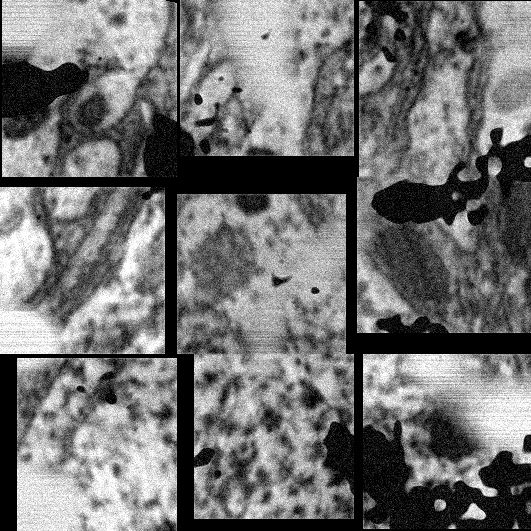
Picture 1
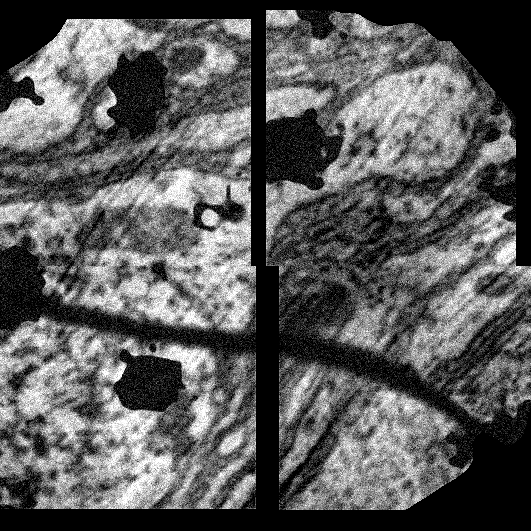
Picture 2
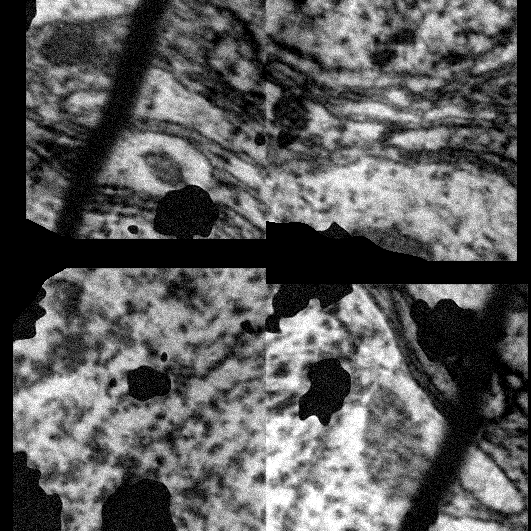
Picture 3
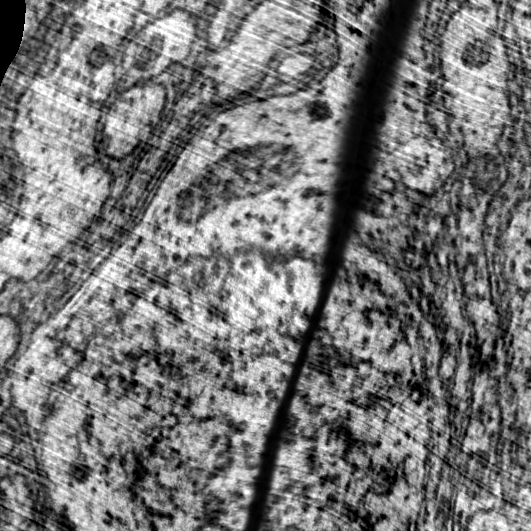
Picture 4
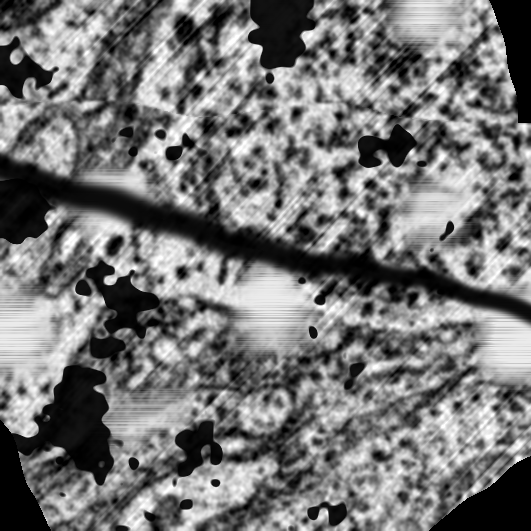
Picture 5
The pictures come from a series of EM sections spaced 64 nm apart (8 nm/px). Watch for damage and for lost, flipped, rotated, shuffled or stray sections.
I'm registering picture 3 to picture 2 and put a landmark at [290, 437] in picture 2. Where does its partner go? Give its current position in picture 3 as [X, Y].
[419, 125]

